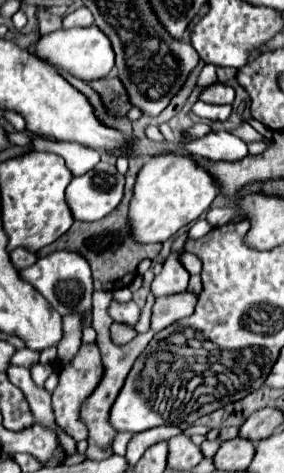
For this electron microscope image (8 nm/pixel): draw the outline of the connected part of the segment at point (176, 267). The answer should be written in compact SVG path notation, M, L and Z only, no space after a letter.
M180 248L176 252L170 252L170 256L164 260L162 264L162 272L154 278L152 282L152 294L156 298L160 296L170 296L170 294L178 294L184 292L188 288L188 278L190 274L186 272L186 268L180 262L180 256L186 250Z

